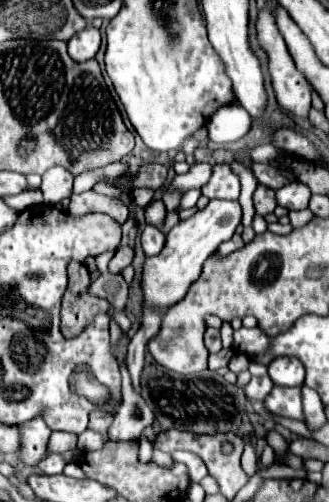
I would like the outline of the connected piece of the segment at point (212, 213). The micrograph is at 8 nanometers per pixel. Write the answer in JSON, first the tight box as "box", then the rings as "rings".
{"box":[127,200,241,392],"rings":[[[211,200],[203,210],[199,210],[189,220],[179,220],[171,232],[167,234],[165,248],[157,256],[147,256],[143,264],[141,274],[141,290],[143,290],[143,320],[139,326],[139,332],[131,338],[129,350],[127,350],[127,366],[133,378],[133,386],[139,392],[139,374],[143,370],[143,356],[147,342],[157,334],[161,326],[161,312],[179,302],[191,282],[195,282],[201,274],[203,262],[219,248],[221,242],[229,240],[235,234],[235,228],[241,222],[241,206],[239,202],[227,202],[227,200]]]}

